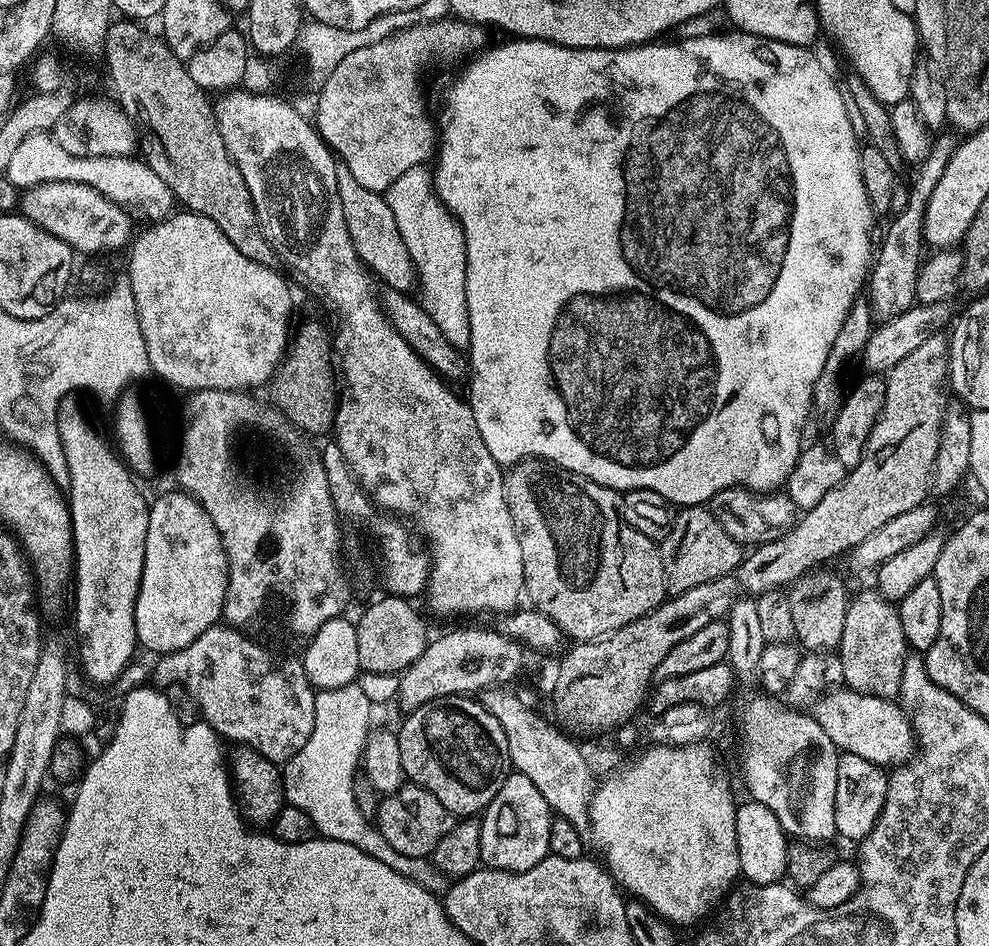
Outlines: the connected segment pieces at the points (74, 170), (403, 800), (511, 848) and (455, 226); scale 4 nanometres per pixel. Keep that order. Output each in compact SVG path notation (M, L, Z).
M51 131L36 132L26 137L18 150L15 151L14 158L10 161L6 175L8 181L17 190L33 188L38 184L45 184L46 182L82 182L82 186L94 186L94 190L98 190L98 194L110 198L110 202L121 204L123 208L129 210L141 208L149 216L149 221L152 222L166 220L174 212L174 207L172 208L174 197L170 186L166 186L166 182L162 182L162 178L158 178L158 174L154 174L154 170L150 170L150 166L143 158L137 158L135 155L75 156L67 150L62 150L62 146L58 144L55 135Z
M404 782L396 792L387 793L379 801L374 823L380 829L382 838L386 838L386 842L390 842L390 846L394 846L394 850L411 856L431 857L432 851L442 838L442 834L450 834L454 817L451 812L446 810L446 806L442 806L442 802L438 802L438 798L434 798L434 794L430 794L424 788L419 788L417 784Z
M509 771L502 782L502 790L494 794L494 798L479 817L482 826L481 865L514 873L538 866L538 862L542 862L550 854L548 847L553 819L554 813L538 787L525 774Z
M427 167L406 170L398 182L388 187L386 199L390 210L394 210L398 234L402 234L402 242L406 242L406 250L416 267L420 304L453 347L467 349L470 342L470 310L466 302L468 259L462 226L440 201L433 173Z

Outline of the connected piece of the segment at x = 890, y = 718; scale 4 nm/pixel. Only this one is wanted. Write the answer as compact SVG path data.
M847 686L833 687L819 697L810 714L826 730L830 742L841 753L849 752L881 766L895 766L906 760L914 748L912 729L899 703L870 694L855 692Z

